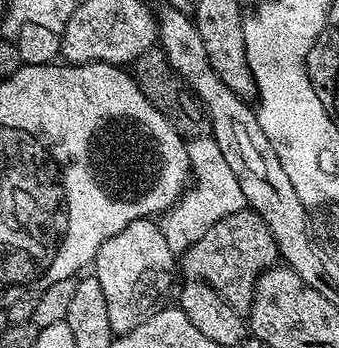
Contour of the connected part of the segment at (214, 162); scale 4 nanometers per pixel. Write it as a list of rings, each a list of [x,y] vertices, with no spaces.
[[[211,146],[209,150],[210,156],[206,159],[206,176],[202,179],[202,191],[187,190],[180,200],[180,205],[171,207],[160,219],[164,241],[168,241],[168,249],[172,249],[176,257],[185,254],[186,250],[201,237],[202,232],[215,225],[218,219],[246,207],[244,193],[240,193],[240,181],[236,173],[228,169],[224,153],[220,153],[220,149],[216,146]]]

